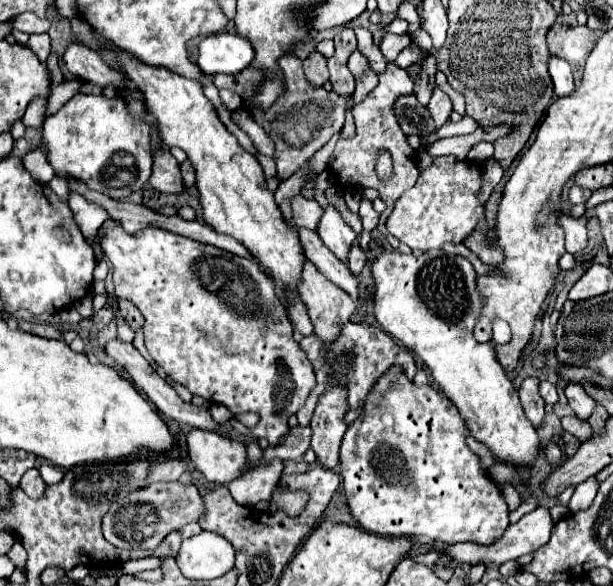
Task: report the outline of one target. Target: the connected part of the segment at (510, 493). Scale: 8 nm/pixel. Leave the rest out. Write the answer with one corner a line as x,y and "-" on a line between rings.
497,482
497,488
499,488
499,492
503,494
503,498
505,498
507,506
509,506
509,511
514,511
517,506
520,506
522,503
521,496
511,484
499,484
499,482

